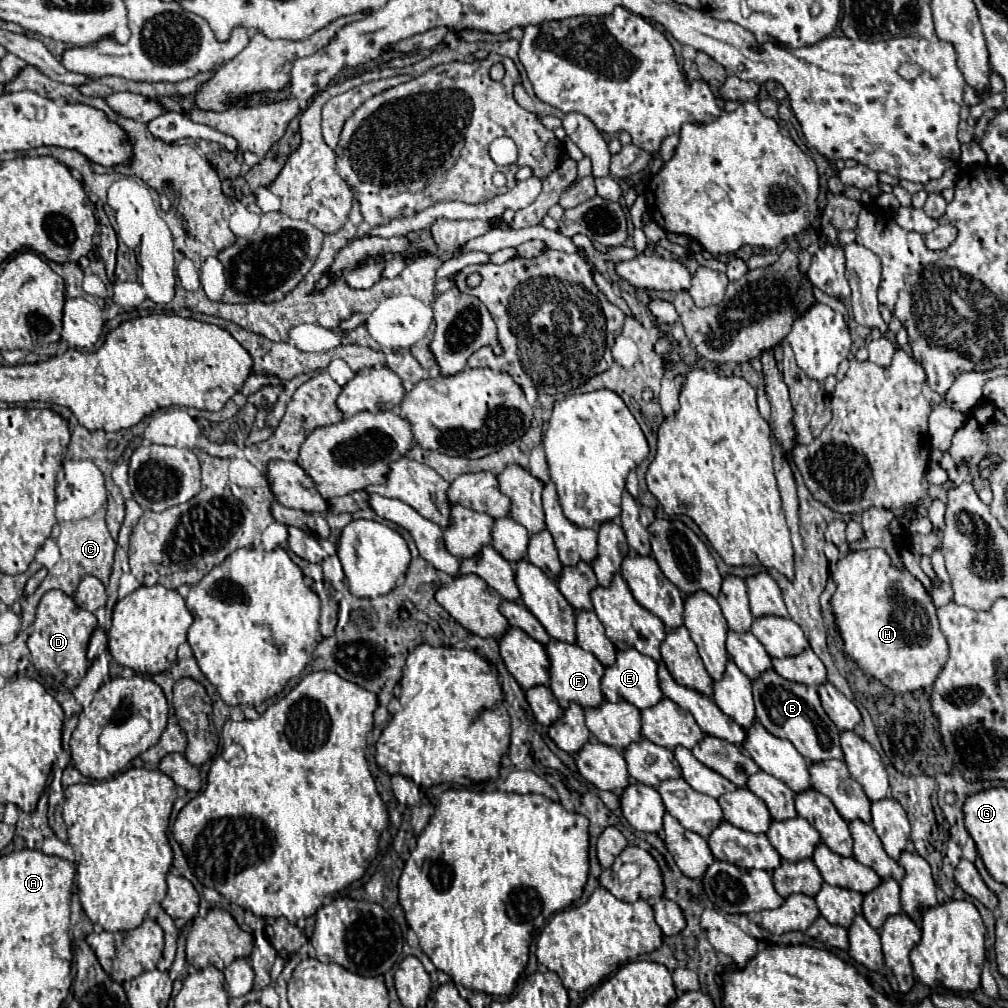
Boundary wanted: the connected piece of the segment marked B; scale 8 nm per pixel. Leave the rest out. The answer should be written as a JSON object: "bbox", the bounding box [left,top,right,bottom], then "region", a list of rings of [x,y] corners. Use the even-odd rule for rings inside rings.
{"bbox":[752,668,844,762],"region":[[[770,668],[762,672],[758,680],[752,680],[752,694],[754,694],[758,722],[774,736],[788,738],[804,758],[808,758],[810,762],[820,762],[826,758],[840,758],[840,760],[844,758],[840,748],[838,728],[824,712],[820,704],[820,696],[814,686],[790,682],[778,676],[778,672]]]}

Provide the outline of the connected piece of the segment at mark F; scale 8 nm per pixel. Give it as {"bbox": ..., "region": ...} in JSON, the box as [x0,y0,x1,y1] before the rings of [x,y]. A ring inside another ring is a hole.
{"bbox":[546,640,604,708],"region":[[[550,640],[546,646],[546,654],[550,660],[550,690],[562,708],[566,708],[570,702],[578,702],[580,706],[588,708],[588,706],[598,706],[604,700],[600,690],[604,666],[598,662],[594,654],[582,650],[576,644],[560,640]]]}

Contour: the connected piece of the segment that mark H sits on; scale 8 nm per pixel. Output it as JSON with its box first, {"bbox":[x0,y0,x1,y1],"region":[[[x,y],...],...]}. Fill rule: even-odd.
{"bbox":[832,548,948,692],"region":[[[882,548],[868,550],[850,550],[842,560],[836,562],[832,574],[836,582],[836,592],[832,594],[834,622],[844,640],[844,652],[866,672],[876,676],[884,686],[894,692],[914,692],[928,688],[942,672],[942,666],[948,660],[948,644],[944,634],[938,628],[936,608],[928,590],[918,578],[914,578],[906,568],[894,568],[890,556]]]}

